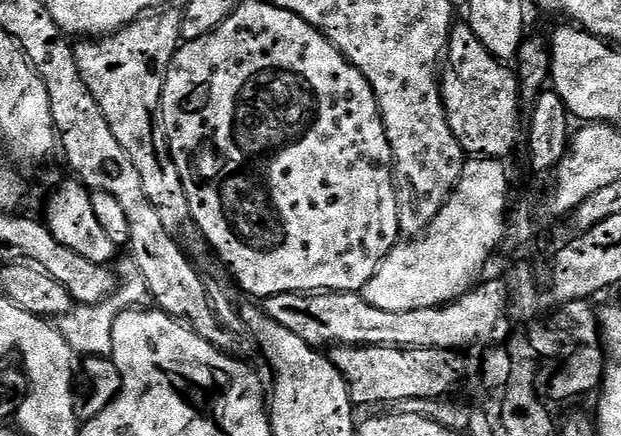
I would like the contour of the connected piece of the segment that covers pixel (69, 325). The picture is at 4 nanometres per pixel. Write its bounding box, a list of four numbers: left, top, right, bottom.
[56,256,154,357]

